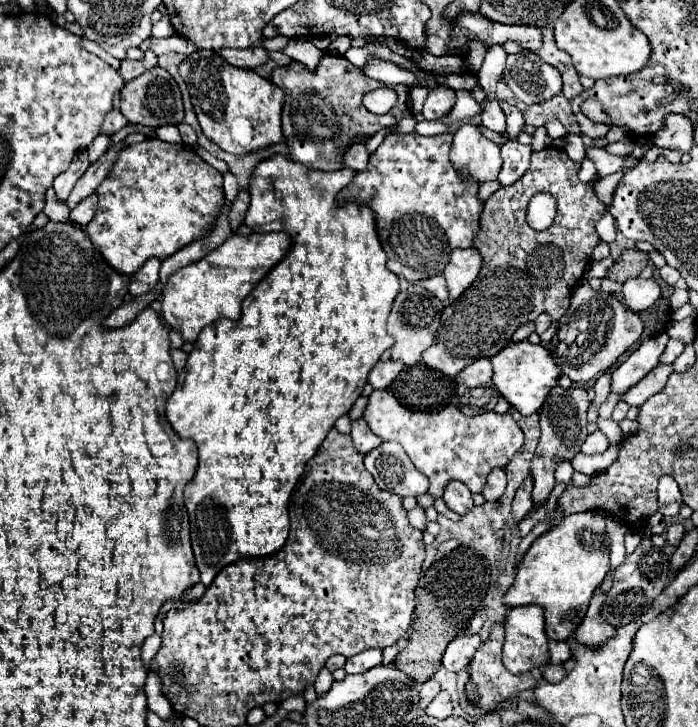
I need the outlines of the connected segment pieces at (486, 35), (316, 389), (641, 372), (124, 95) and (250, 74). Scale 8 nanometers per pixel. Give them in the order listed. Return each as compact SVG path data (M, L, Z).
M434 13L428 23L426 23L426 45L424 49L436 57L442 55L458 55L458 57L466 57L470 53L468 41L482 41L486 49L490 49L492 45L504 45L506 41L516 41L522 49L530 49L536 51L542 45L542 35L538 27L528 27L528 25L500 25L500 23L492 23L490 19L484 19L480 13L462 13L456 17L456 21L450 21L446 17L438 17L438 13Z
M276 155L268 161L262 161L256 167L256 175L250 185L250 209L244 219L248 227L252 227L256 233L268 233L268 231L284 231L292 237L292 249L288 255L252 289L252 293L244 299L242 303L242 317L238 321L214 321L212 325L204 327L194 343L194 349L188 355L186 369L178 375L178 385L172 397L166 403L166 417L174 431L182 439L192 439L198 445L200 453L200 463L194 479L186 485L184 501L186 509L190 515L190 539L192 539L192 549L196 557L196 565L202 575L202 583L208 587L214 581L214 575L218 575L226 565L238 561L238 559L250 559L250 557L268 557L280 551L278 547L286 543L288 537L288 499L290 493L294 491L298 479L304 473L306 463L318 453L318 447L326 439L328 431L334 427L336 419L342 415L348 415L352 409L354 401L362 395L362 389L368 381L370 369L376 365L380 355L394 345L394 339L386 331L386 319L392 307L394 297L400 291L400 281L398 277L386 269L386 253L378 241L376 227L374 227L374 213L368 207L360 207L356 203L346 203L344 207L336 207L336 193L350 183L354 177L352 169L340 169L334 173L324 173L324 171L312 171L304 167L302 163L292 163L284 159L282 155Z
M662 333L658 337L644 339L636 351L612 373L612 391L626 393L632 385L636 385L646 373L650 373L656 365L660 365L660 355L666 349L668 335Z
M152 67L144 75L132 79L122 87L120 93L120 111L130 123L146 125L146 127L162 127L162 125L178 125L184 119L184 107L182 107L182 95L172 79L172 75L160 67Z
M196 51L180 65L180 75L188 85L202 133L226 153L246 155L282 143L282 103L284 91L250 69L224 63L214 51Z

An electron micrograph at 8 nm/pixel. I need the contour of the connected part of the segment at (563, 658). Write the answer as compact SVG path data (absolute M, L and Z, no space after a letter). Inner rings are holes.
M548 641L548 653L550 653L550 659L548 663L566 663L570 659L570 645L566 641Z

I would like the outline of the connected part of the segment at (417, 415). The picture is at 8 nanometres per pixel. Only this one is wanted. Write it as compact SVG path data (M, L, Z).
M374 391L370 395L364 419L378 437L396 441L404 447L416 469L428 477L428 493L434 497L442 495L450 481L462 481L472 493L480 493L488 473L496 467L504 469L524 443L524 433L510 413L498 415L494 411L484 411L482 415L468 417L452 405L430 413L412 411L390 391Z

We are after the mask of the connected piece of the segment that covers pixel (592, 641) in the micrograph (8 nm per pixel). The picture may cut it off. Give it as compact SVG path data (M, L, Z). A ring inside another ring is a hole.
M596 589L588 613L582 621L582 625L576 629L574 639L578 643L584 643L586 647L600 647L604 645L608 639L612 639L616 635L616 627L606 625L604 619L600 617L600 607L602 607L602 589Z

